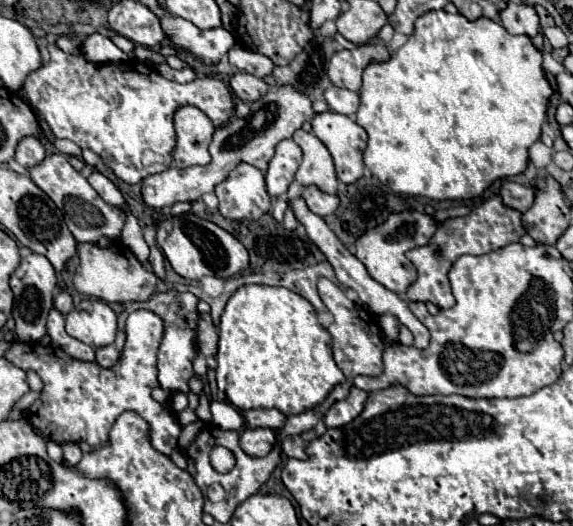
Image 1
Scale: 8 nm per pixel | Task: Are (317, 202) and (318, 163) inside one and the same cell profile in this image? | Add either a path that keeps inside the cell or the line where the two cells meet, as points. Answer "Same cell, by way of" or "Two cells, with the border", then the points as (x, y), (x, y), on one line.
Two cells, with the border (304, 187), (309, 185), (315, 185), (315, 187), (320, 188), (320, 190), (322, 190), (322, 192), (326, 192), (326, 194), (340, 194)

